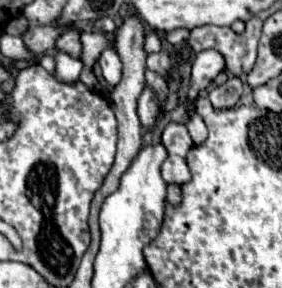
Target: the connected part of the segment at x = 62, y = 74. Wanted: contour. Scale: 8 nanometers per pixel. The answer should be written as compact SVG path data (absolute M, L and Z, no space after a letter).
M55 52L53 54L55 58L55 78L59 82L65 82L65 84L71 84L71 82L77 82L79 80L79 74L83 70L83 62L67 52Z

